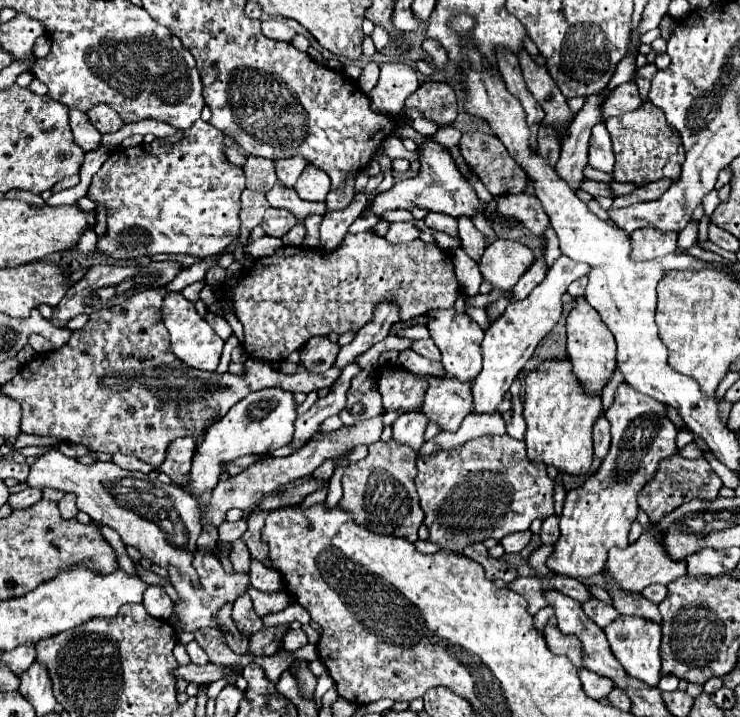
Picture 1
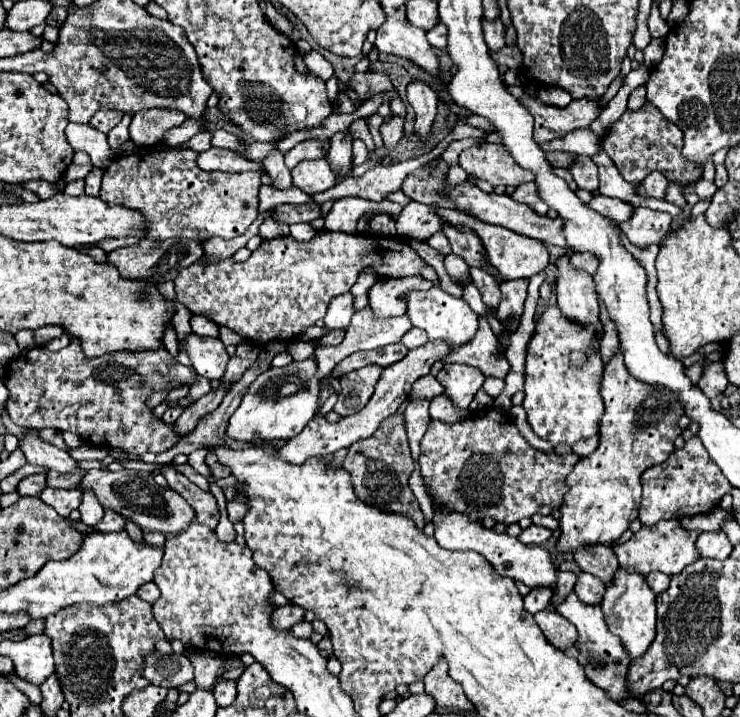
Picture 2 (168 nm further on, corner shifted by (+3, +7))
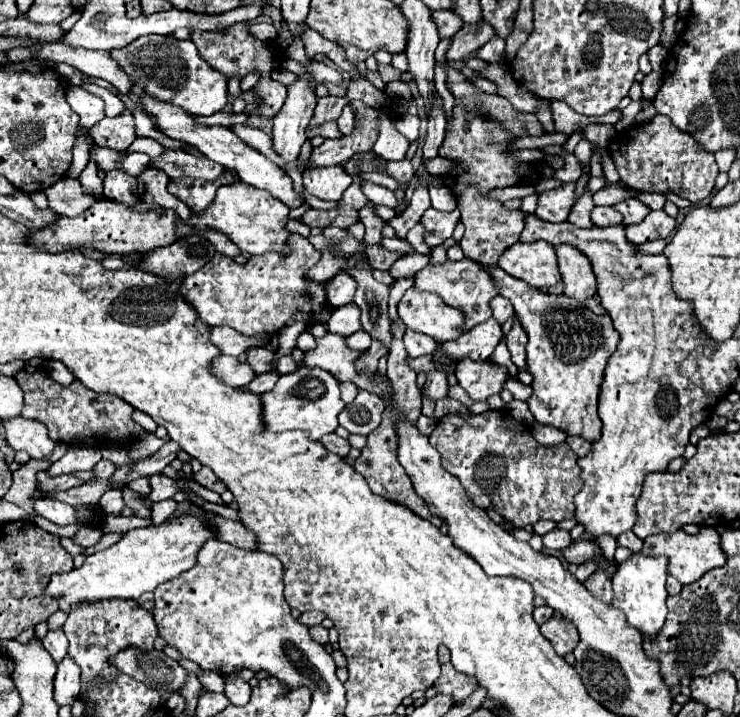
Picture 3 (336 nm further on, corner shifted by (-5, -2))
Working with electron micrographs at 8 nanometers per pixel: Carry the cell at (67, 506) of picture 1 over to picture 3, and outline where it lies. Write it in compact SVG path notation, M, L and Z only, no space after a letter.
M39 499L39 501L35 501L33 509L35 509L35 515L45 517L51 523L57 523L57 525L71 525L71 523L75 523L75 511L67 503L53 501L53 499Z

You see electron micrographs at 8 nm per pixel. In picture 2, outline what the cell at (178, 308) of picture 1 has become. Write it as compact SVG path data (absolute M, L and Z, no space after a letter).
M189 332L181 344L183 352L189 356L193 368L199 376L221 378L227 366L227 352L219 338L205 338L195 332Z

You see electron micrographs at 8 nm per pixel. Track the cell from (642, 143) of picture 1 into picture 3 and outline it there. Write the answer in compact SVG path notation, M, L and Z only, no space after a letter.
M657 115L649 123L633 125L627 131L617 133L609 151L619 179L631 189L675 193L691 203L699 203L711 195L719 173L713 153L703 151L703 147L689 133L677 129L667 115Z

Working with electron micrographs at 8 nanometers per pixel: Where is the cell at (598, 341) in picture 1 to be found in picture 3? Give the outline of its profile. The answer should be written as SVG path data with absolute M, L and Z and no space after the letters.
M557 245L555 253L565 283L563 293L577 299L579 303L585 303L597 291L597 281L591 271L589 259L573 245Z

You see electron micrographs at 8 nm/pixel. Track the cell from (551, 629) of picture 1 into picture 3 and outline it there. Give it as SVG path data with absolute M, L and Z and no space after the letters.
M559 615L551 617L549 621L545 621L541 625L541 633L551 641L553 649L561 657L571 653L573 647L577 645L577 629L575 629L575 625L569 623L567 619L561 619Z

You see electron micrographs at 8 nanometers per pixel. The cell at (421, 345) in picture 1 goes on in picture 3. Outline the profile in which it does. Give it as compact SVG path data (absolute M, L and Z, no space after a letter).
M411 329L405 331L403 341L405 341L405 347L407 347L409 357L413 357L413 359L415 357L421 357L421 355L431 355L433 349L435 349L435 341L431 337L421 335L417 331L411 331Z

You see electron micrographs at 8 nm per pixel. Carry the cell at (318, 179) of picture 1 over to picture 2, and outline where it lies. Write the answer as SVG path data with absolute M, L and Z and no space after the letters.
M325 158L301 162L297 168L291 170L291 176L293 176L293 184L307 194L325 192L331 186L335 186L333 170L329 170L329 162Z

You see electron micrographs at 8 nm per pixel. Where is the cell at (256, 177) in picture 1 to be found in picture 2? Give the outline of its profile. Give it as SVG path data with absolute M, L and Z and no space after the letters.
M209 148L207 152L201 152L197 158L197 164L203 170L223 170L223 172L255 170L255 172L263 174L263 170L257 162L241 156L235 150L227 150L227 148Z

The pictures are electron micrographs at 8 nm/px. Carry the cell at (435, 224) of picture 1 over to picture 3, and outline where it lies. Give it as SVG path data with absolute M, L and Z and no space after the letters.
M499 267L485 269L497 279L499 293L515 307L529 341L527 359L529 373L535 377L533 395L529 397L529 411L539 423L553 425L567 435L581 435L589 441L601 437L601 419L597 415L599 391L609 357L617 349L619 333L609 315L595 315L587 305L577 303L567 295L553 295L533 289L521 279L505 275Z

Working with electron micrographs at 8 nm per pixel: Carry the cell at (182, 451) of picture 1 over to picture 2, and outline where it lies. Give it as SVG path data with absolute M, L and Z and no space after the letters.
M163 464L161 466L161 474L167 478L169 486L173 490L177 490L195 508L195 512L197 512L195 520L199 524L205 524L205 526L215 530L215 526L219 522L219 510L217 510L217 502L215 502L213 494L211 492L203 492L201 488L197 488L187 476L177 472L173 464Z

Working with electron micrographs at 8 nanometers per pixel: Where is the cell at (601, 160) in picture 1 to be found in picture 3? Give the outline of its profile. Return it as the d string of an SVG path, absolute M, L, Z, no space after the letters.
M629 199L629 201L617 203L615 209L623 215L623 225L641 223L641 219L645 219L645 215L649 213L649 209L639 199Z

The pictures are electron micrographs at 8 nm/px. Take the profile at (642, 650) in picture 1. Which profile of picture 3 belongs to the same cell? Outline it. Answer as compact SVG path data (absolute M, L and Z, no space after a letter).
M633 553L627 561L619 563L615 575L613 575L613 607L621 609L627 615L627 623L631 627L637 627L643 635L657 635L657 631L663 627L667 617L667 565L669 559L665 555L643 555Z

